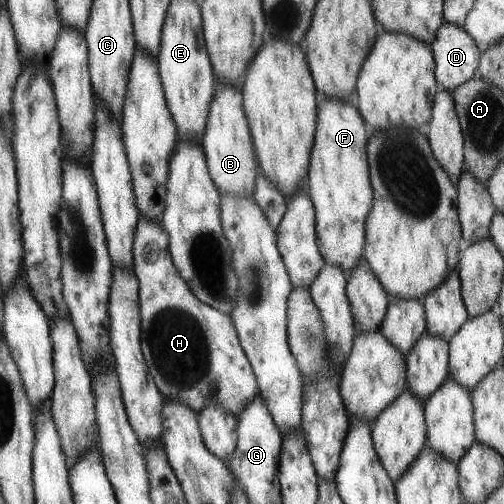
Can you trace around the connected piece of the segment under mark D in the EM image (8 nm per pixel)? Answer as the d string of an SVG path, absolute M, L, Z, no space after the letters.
M443 21L428 45L435 61L435 80L440 88L453 92L473 77L480 52L464 28Z

